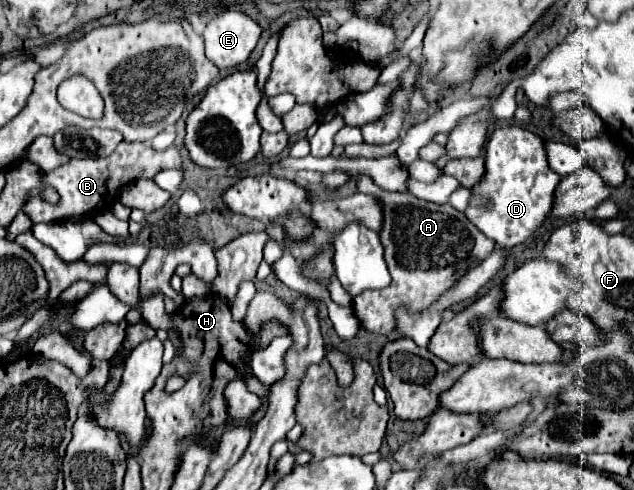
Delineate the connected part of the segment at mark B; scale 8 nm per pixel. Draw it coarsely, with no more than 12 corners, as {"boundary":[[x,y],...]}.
{"boundary":[[122,141],[110,157],[70,159],[32,189],[32,223],[102,213],[124,185],[182,169],[174,145]]}

